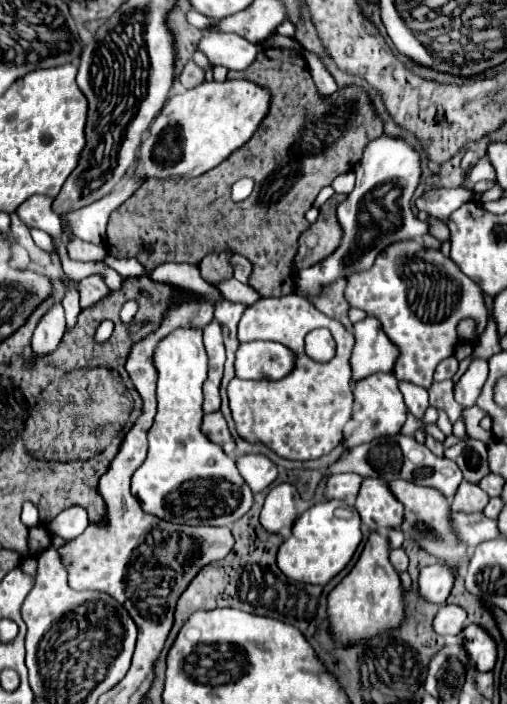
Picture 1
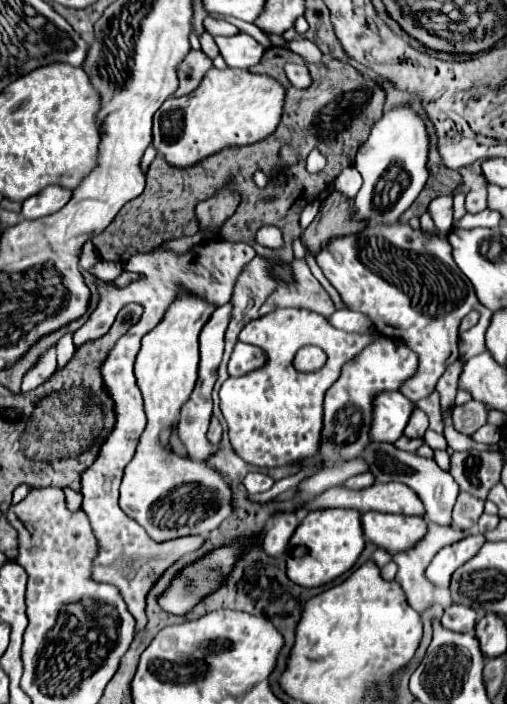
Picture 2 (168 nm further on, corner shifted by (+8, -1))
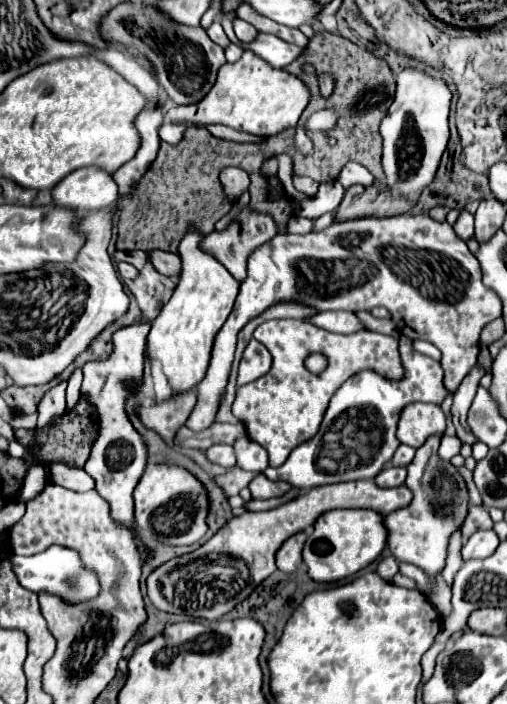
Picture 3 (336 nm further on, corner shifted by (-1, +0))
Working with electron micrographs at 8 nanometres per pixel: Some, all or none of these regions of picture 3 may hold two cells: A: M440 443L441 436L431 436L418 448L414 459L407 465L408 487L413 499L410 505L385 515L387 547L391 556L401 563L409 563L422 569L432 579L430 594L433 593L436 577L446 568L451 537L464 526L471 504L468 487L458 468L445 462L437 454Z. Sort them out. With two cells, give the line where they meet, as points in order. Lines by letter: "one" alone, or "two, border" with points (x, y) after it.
A: one

